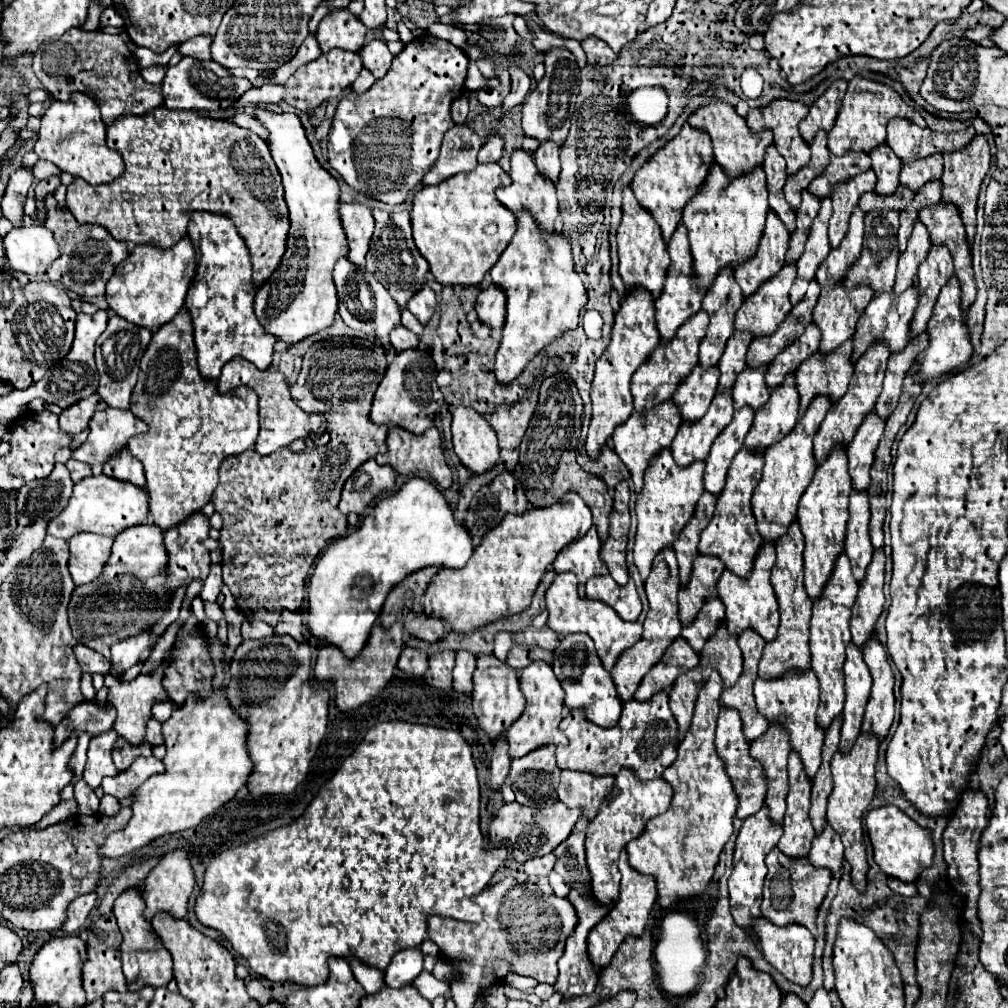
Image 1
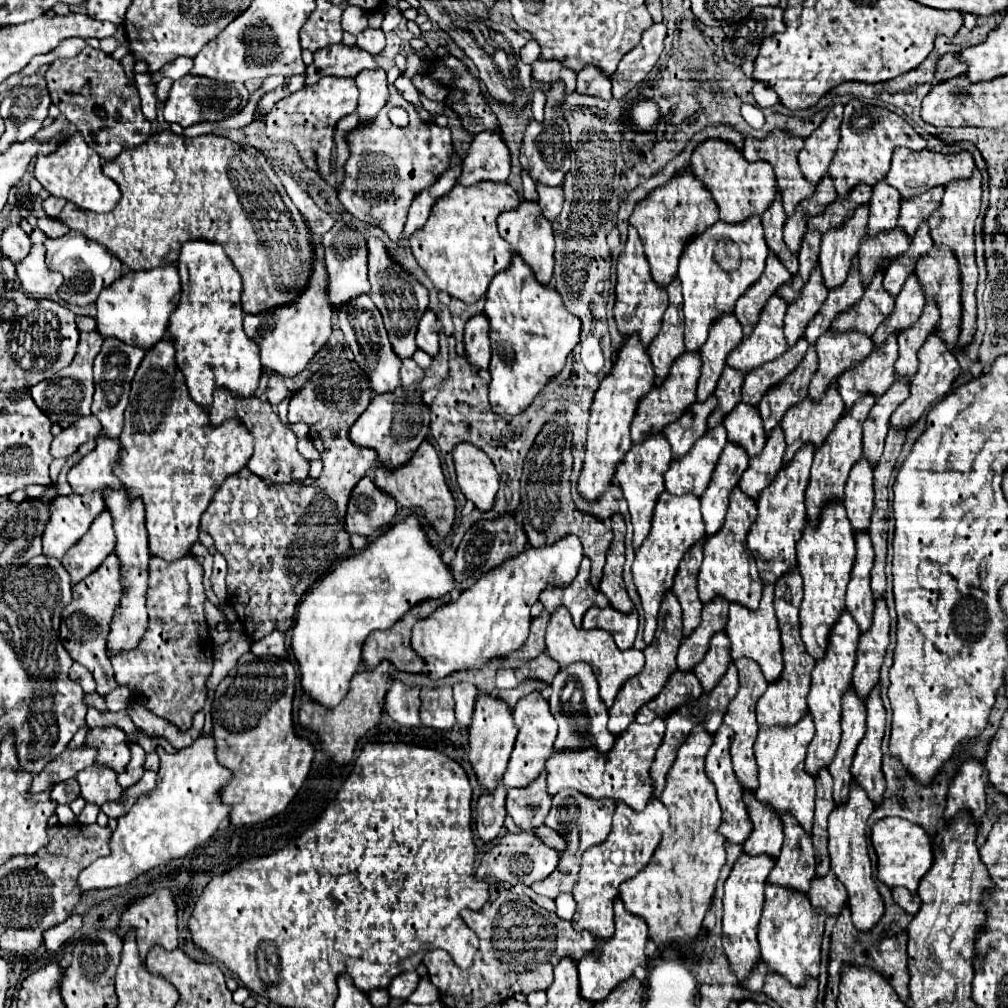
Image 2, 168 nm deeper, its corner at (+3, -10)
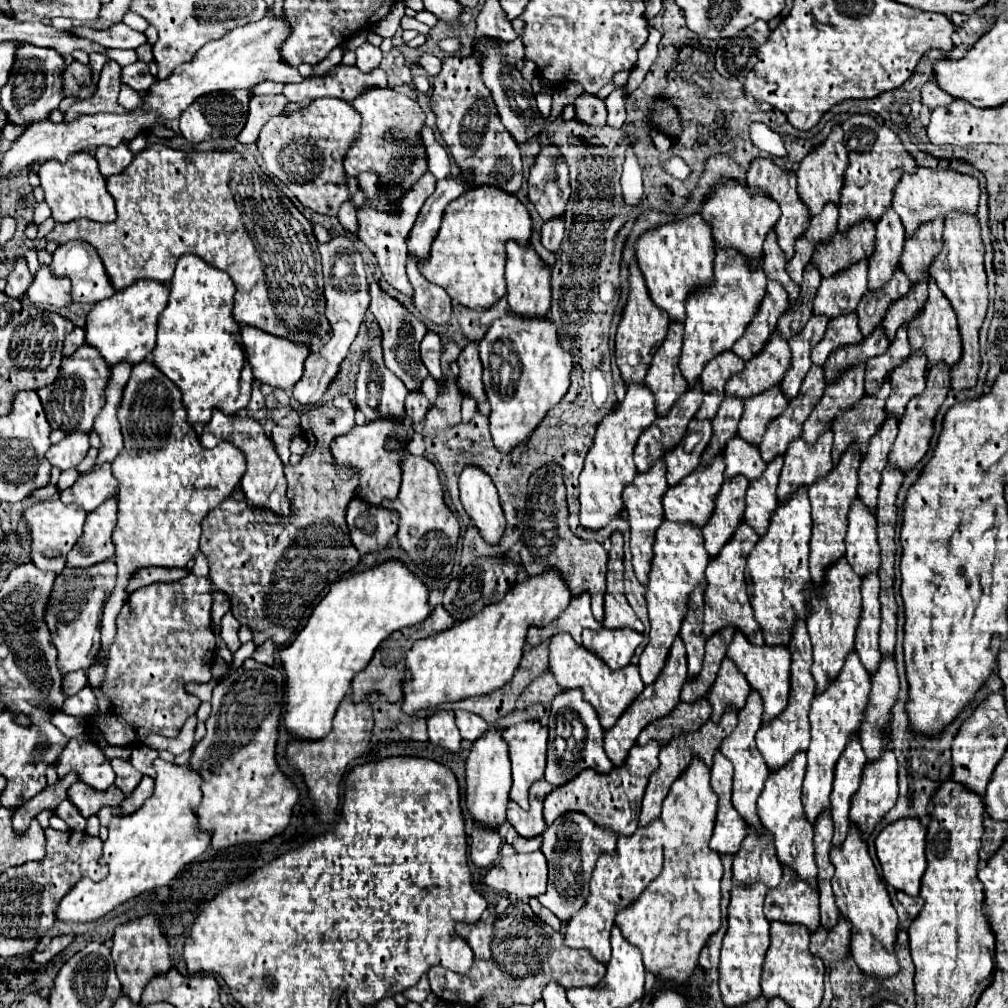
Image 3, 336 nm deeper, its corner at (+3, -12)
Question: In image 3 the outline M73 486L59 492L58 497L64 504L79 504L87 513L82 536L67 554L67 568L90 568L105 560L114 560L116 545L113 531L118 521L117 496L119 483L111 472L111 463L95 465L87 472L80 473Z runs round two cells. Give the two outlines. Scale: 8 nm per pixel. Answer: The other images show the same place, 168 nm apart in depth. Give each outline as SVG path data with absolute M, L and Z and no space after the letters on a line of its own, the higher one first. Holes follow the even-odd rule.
M111 463L95 465L79 475L73 486L59 492L58 497L64 504L79 504L89 513L106 500L117 499L119 483L111 472Z
M108 499L87 513L82 536L67 554L67 568L90 568L105 560L114 560L116 545L113 531L118 521L117 499Z

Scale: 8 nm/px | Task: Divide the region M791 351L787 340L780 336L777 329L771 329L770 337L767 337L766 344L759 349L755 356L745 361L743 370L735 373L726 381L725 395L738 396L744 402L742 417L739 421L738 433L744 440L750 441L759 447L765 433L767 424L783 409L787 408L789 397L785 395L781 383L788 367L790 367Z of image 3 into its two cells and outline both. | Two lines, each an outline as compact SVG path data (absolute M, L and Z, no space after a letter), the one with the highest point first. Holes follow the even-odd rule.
M771 329L766 344L755 356L745 361L743 370L726 381L725 395L738 396L743 401L755 393L770 389L771 385L781 384L788 367L791 351L787 340L777 329Z
M776 384L744 400L743 413L738 426L739 436L759 447L767 424L787 408L789 399L781 384Z

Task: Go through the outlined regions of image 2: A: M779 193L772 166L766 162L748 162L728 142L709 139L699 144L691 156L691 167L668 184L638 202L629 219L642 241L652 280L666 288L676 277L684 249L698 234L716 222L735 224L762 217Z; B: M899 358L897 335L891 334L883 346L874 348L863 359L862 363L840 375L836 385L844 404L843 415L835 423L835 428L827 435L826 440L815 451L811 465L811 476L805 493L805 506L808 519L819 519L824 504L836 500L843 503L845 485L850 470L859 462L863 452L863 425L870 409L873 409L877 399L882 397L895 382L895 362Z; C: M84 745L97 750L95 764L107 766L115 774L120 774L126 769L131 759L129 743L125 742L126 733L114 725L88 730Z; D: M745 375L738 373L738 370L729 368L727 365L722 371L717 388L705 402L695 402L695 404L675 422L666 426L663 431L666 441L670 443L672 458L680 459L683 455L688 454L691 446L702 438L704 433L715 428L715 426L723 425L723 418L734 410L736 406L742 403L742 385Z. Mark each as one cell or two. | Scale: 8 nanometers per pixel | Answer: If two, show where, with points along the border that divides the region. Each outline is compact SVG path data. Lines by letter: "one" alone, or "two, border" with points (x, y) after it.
A: two, border (691, 167), (693, 174), (702, 182), (713, 199), (719, 220)
B: two, border (877, 398), (873, 394), (863, 395), (844, 415)
C: one
D: two, border (714, 393), (716, 405), (706, 418), (707, 430)

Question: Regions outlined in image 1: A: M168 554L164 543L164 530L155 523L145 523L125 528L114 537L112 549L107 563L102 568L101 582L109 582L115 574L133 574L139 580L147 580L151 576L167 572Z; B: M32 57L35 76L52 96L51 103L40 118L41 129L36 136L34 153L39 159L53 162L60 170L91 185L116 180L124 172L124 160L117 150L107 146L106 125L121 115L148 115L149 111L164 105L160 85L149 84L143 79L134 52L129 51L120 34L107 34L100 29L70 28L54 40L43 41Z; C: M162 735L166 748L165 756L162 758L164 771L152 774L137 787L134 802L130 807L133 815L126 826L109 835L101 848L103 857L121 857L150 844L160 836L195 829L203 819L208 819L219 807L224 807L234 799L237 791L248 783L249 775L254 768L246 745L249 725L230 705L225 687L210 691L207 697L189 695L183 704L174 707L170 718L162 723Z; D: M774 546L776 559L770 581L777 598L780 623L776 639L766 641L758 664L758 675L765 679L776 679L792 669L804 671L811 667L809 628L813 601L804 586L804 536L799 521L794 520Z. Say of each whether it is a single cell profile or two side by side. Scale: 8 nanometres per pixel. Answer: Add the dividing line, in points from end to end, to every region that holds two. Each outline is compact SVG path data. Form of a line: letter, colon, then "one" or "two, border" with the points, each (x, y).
A: one
B: two, border (51, 98), (65, 100), (74, 91), (83, 91), (94, 99), (101, 119), (106, 124)
C: one
D: one

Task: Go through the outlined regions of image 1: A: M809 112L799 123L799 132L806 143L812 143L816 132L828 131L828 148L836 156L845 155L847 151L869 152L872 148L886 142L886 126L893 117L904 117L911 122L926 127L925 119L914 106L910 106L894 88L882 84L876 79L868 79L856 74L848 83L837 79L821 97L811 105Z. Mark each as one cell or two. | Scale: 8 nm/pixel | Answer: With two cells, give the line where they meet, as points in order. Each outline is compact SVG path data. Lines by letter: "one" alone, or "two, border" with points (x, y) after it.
A: two, border (848, 83), (834, 122), (828, 131)

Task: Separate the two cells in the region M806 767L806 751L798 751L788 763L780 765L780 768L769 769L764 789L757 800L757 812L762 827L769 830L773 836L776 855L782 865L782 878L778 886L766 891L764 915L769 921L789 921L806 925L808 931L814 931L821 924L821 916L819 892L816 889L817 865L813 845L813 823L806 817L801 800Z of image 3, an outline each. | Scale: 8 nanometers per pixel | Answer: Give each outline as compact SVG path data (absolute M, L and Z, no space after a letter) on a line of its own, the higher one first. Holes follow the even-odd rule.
M798 751L788 763L780 765L780 768L769 769L764 789L757 800L757 812L762 827L769 830L773 836L774 848L781 865L792 868L803 880L816 884L817 865L813 845L813 823L810 823L810 819L806 817L801 800L806 767L806 751Z
M782 865L782 878L778 886L767 889L763 909L769 921L806 925L808 931L814 931L821 924L816 884L803 880L786 865Z

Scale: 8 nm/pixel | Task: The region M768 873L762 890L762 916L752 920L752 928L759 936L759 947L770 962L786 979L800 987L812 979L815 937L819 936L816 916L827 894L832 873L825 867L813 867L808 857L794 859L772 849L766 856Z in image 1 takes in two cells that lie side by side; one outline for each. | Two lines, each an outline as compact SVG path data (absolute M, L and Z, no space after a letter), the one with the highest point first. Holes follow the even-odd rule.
M778 847L772 849L766 856L765 863L768 873L765 877L762 890L762 904L760 912L762 916L770 920L770 923L785 927L791 923L806 926L814 937L819 936L816 927L816 916L819 906L827 894L832 873L825 867L813 867L808 857L794 859L778 851Z
M759 916L752 920L752 928L759 936L759 947L765 955L765 959L770 962L786 979L797 983L800 987L808 986L812 979L812 963L814 960L815 937L806 927L797 923L778 927L778 924L770 923L765 916Z

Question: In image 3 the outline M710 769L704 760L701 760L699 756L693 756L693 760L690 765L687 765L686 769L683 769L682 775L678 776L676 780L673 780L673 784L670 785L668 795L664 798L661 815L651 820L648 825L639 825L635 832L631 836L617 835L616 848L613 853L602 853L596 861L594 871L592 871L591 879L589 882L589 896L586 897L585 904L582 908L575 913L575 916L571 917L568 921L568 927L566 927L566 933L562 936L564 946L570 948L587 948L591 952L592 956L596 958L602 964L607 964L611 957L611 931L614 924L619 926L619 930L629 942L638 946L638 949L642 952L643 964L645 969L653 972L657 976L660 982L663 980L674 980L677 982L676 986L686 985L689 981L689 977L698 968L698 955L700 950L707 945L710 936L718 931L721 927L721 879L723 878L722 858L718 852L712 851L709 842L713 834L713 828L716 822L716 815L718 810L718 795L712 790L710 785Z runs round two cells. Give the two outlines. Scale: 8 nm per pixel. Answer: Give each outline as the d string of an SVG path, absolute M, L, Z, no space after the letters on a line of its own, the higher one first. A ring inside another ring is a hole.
M693 756L690 765L683 769L682 775L673 780L659 816L665 826L662 871L655 880L647 884L636 900L618 912L615 919L615 924L619 926L624 937L641 950L645 969L653 972L662 983L663 980L674 980L677 982L674 984L676 986L687 984L689 977L698 968L700 950L721 927L723 864L721 855L712 851L709 845L718 810L718 795L710 785L710 769L699 756Z
M660 817L648 825L639 825L631 836L617 835L613 853L602 853L596 861L589 882L589 896L585 904L568 921L566 933L562 936L564 946L587 948L602 964L611 957L611 931L616 915L626 905L640 896L647 884L660 875L663 868L663 839L665 826Z

